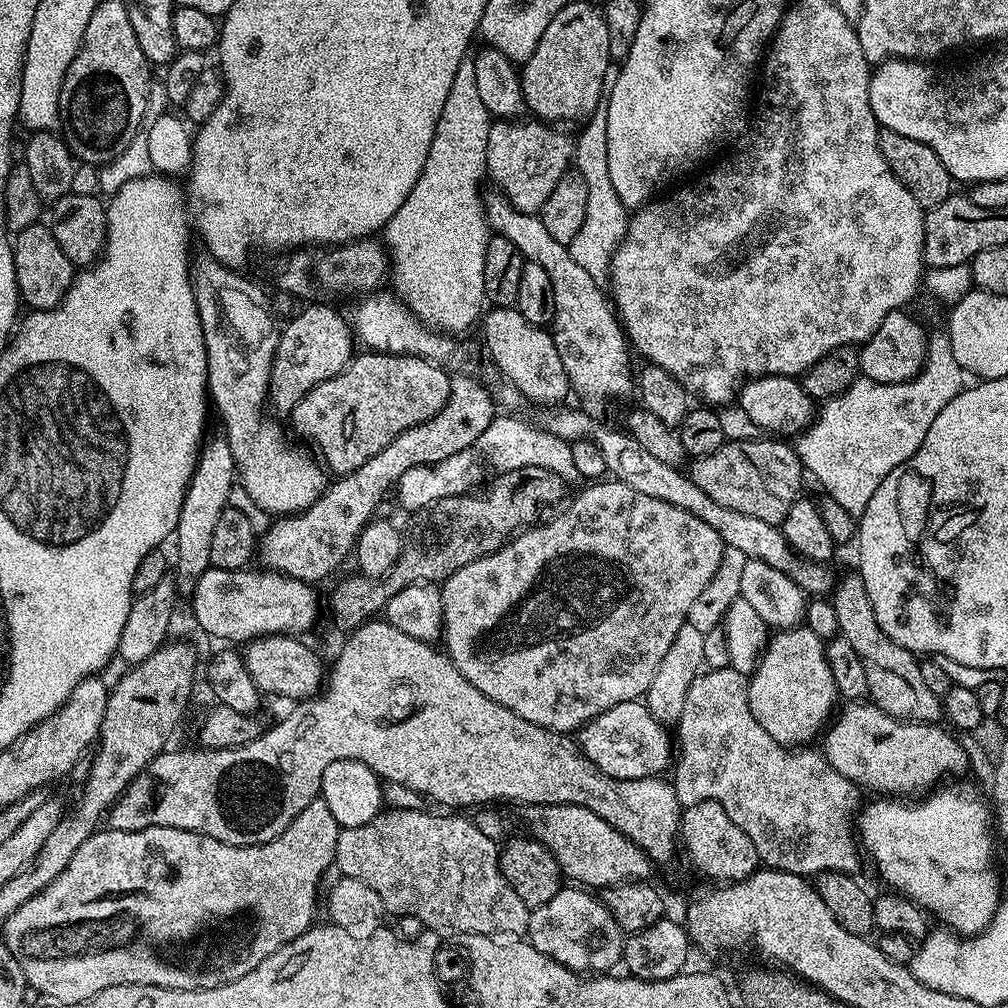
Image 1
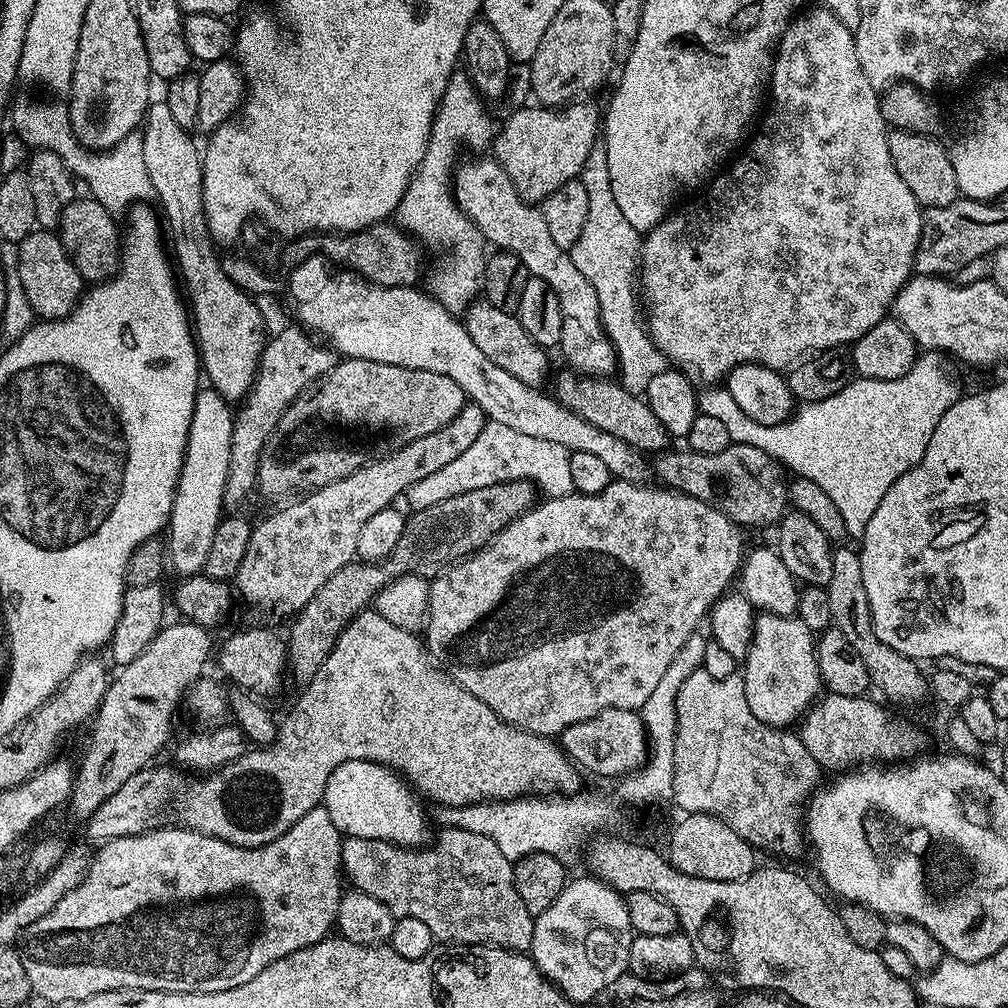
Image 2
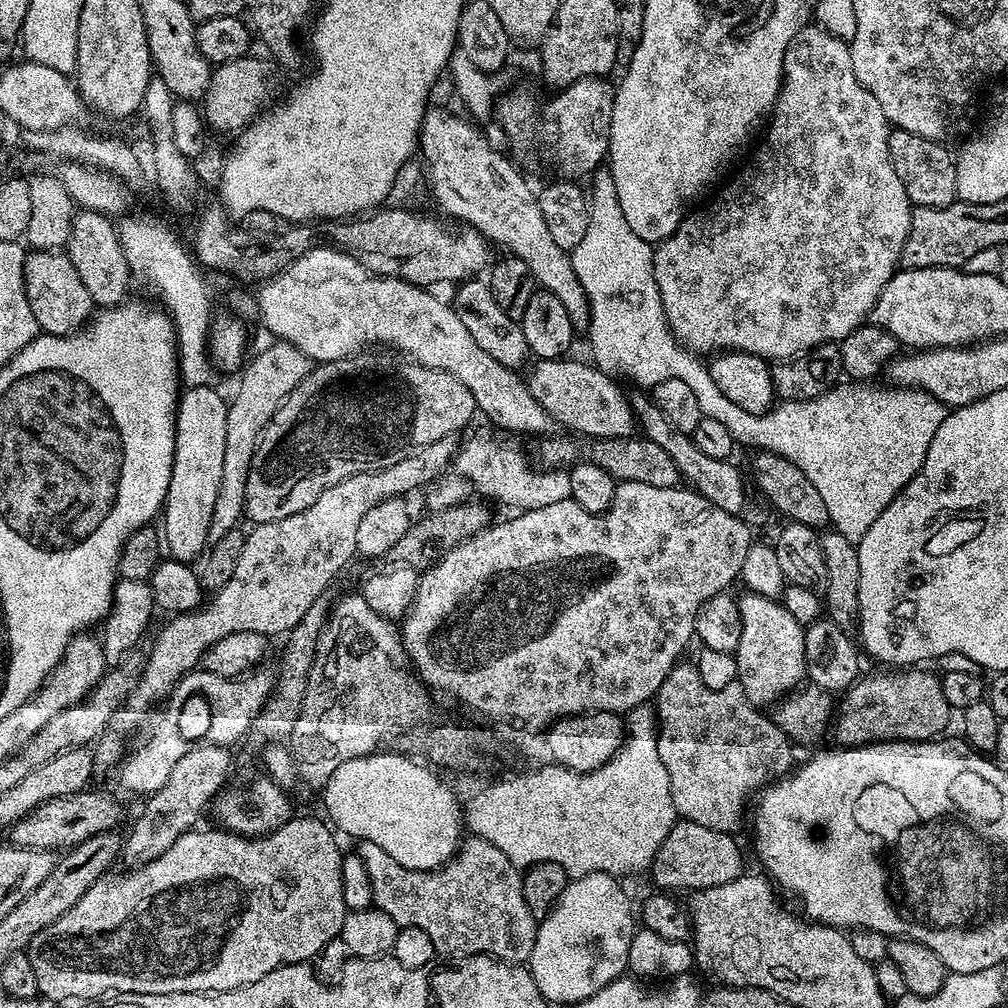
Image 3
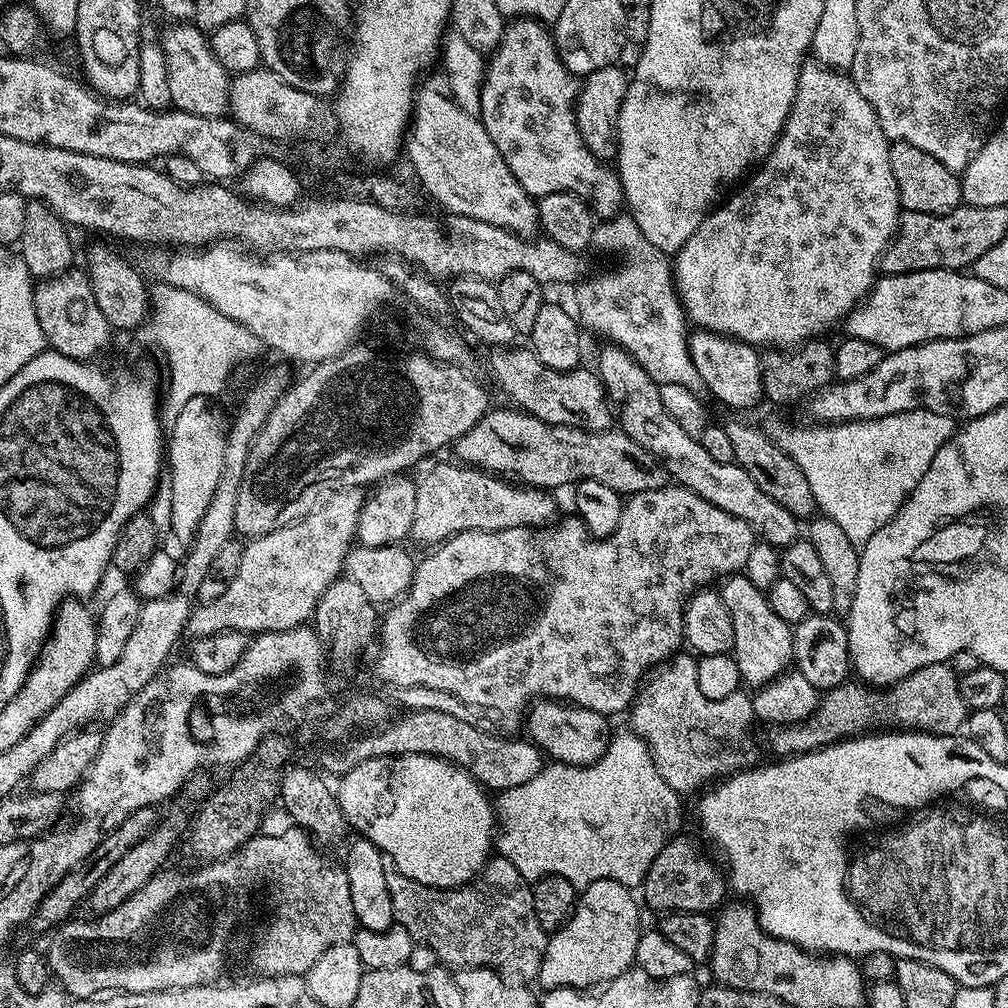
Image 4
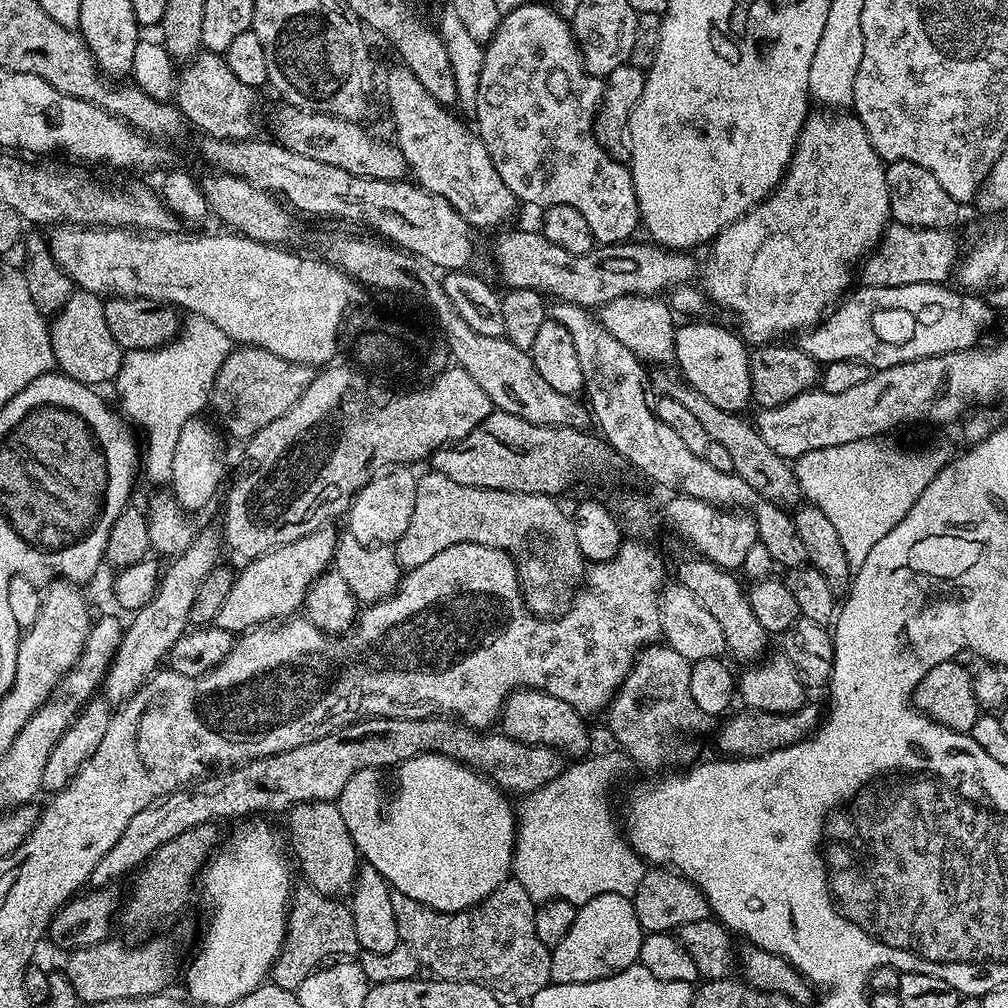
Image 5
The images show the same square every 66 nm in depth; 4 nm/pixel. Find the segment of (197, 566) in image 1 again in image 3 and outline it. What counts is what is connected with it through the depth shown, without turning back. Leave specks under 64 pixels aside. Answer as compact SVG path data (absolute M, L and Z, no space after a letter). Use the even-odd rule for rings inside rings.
M216 386L185 387L178 396L174 462L162 509L162 544L171 559L186 565L203 556L210 544L210 522L222 483L228 405L226 396Z

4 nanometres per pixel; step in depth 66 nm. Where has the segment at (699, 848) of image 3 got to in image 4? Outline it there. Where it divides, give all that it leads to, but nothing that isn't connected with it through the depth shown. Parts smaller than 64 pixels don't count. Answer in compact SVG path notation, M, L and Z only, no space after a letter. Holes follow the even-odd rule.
M673 839L654 858L642 883L643 903L659 914L670 912L711 913L725 903L726 876L716 869L716 864L708 856L703 856L692 844L684 840ZM724 875L724 876L723 876ZM713 908L713 910L711 909Z

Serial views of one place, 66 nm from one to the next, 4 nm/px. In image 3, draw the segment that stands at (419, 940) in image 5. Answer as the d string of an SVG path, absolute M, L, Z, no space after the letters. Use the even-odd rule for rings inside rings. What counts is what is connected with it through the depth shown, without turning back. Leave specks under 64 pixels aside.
M479 838L465 839L459 851L444 867L430 872L402 866L380 846L367 842L359 845L358 853L369 874L375 907L390 914L401 929L417 928L425 937L432 939L435 951L441 957L467 958L487 954L513 966L531 961L538 919L531 913L523 897L521 869L513 865L497 846Z

